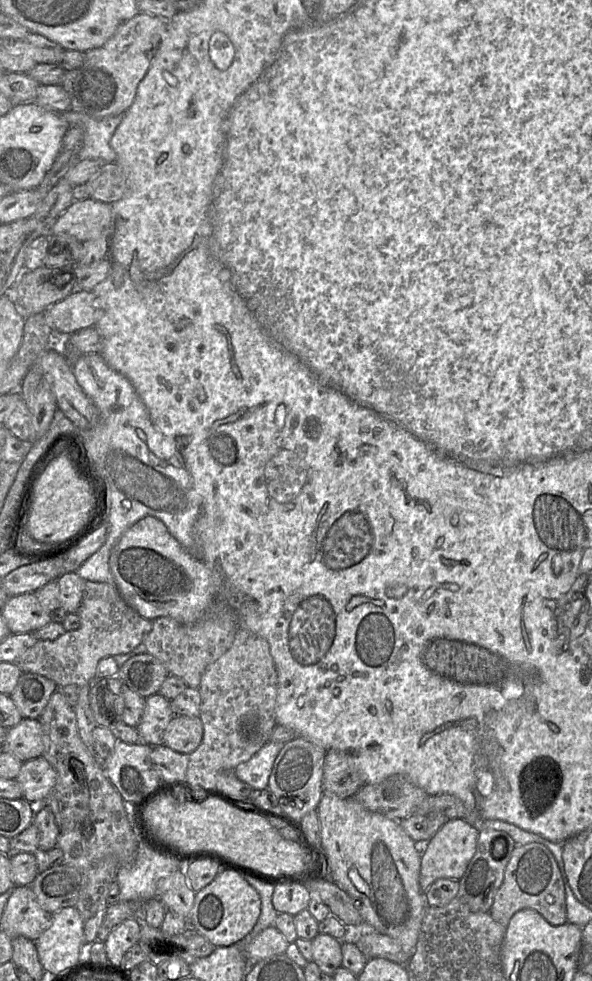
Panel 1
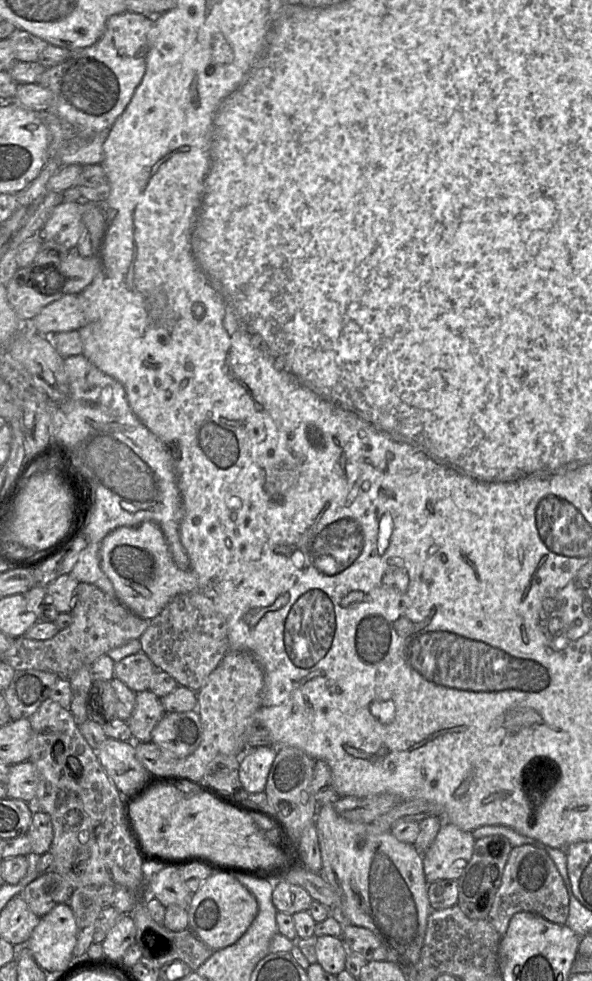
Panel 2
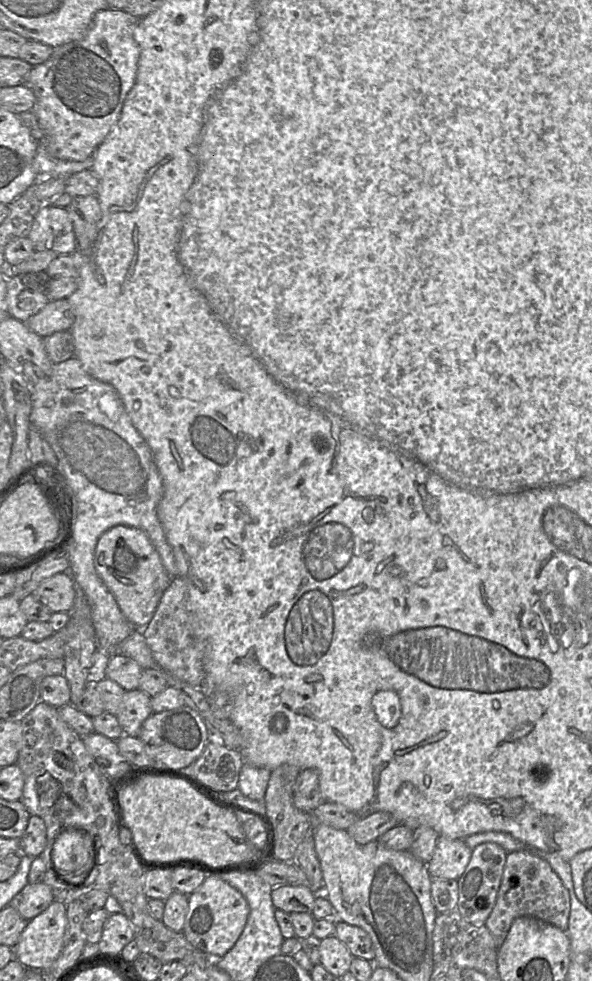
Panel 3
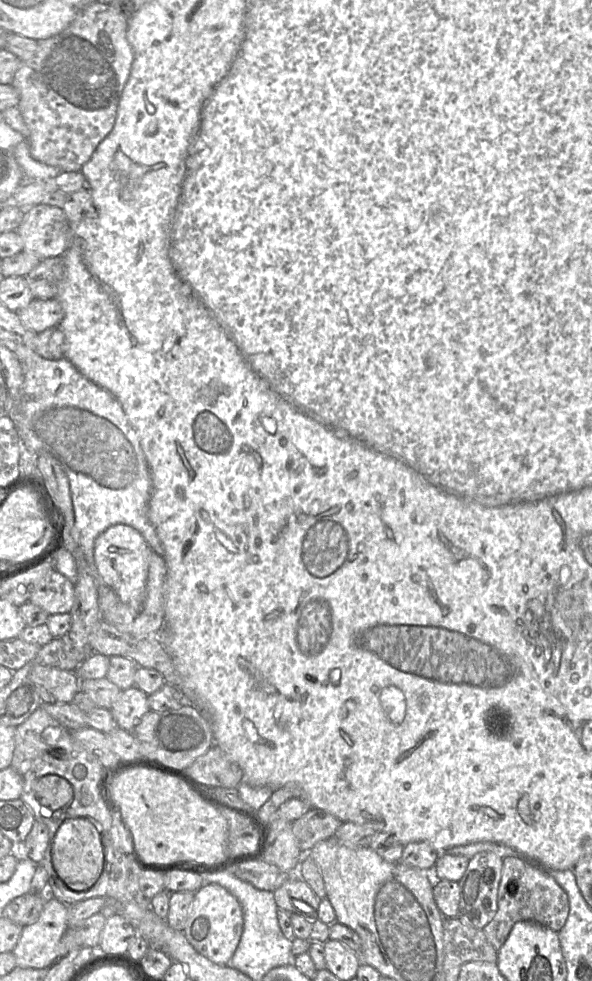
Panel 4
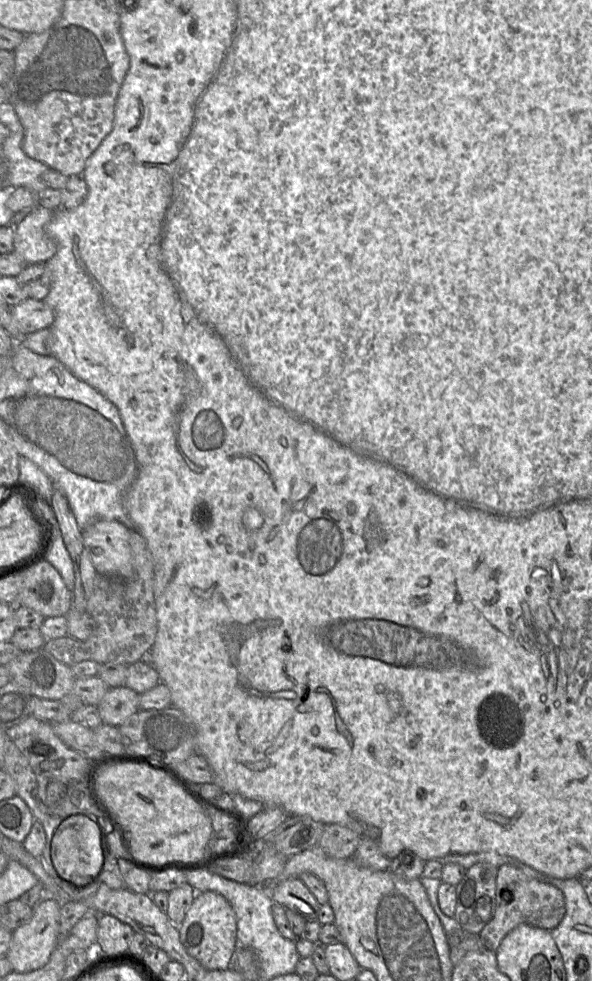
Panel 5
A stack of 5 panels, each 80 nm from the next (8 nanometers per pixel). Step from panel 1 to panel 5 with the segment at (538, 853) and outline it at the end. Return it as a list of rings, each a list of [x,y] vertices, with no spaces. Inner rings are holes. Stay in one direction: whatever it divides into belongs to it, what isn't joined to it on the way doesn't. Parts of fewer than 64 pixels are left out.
[[[510,864],[498,868],[496,878],[496,907],[491,920],[479,933],[488,950],[498,949],[503,938],[516,926],[529,924],[546,930],[553,930],[563,919],[566,912],[563,892],[552,884],[528,877],[522,870]]]

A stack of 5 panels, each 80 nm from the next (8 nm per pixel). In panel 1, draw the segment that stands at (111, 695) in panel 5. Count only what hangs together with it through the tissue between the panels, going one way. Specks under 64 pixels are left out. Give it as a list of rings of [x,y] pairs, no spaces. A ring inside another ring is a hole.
[[[158,693],[147,697],[141,721],[136,727],[141,742],[150,746],[163,745],[164,731],[174,716],[170,700]]]

